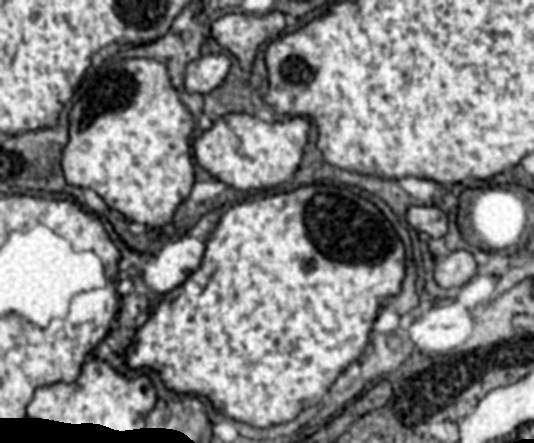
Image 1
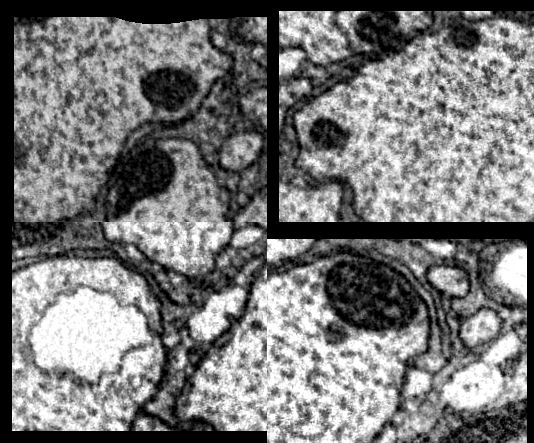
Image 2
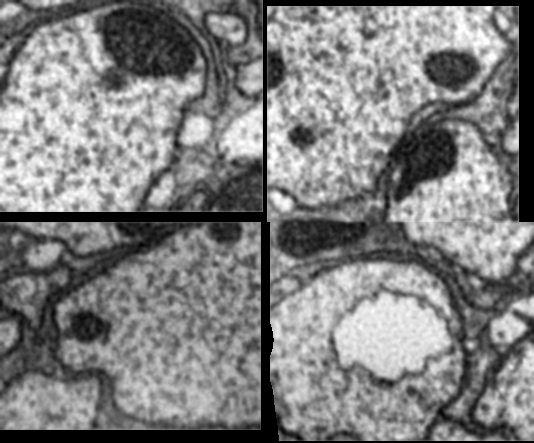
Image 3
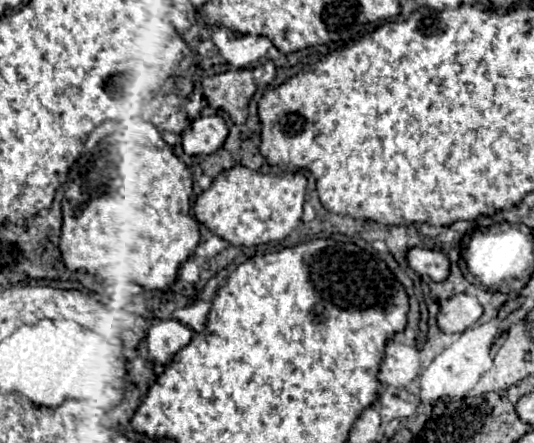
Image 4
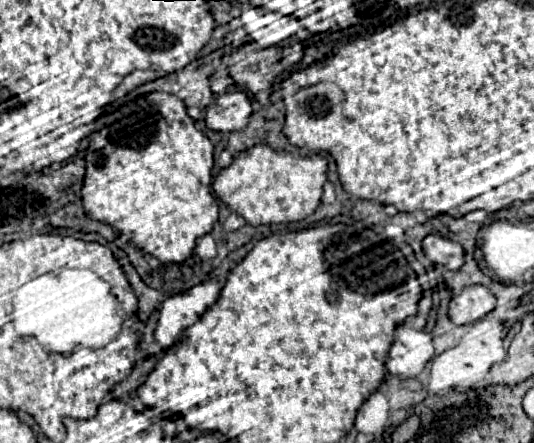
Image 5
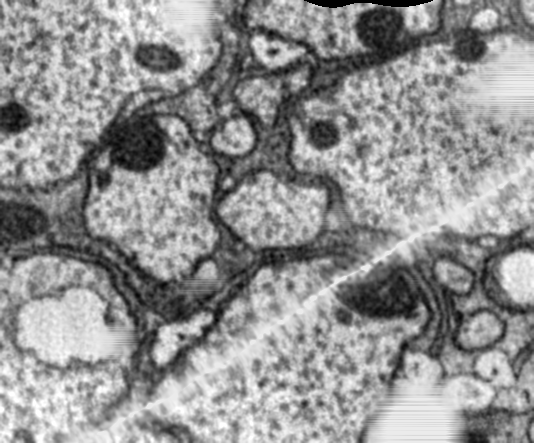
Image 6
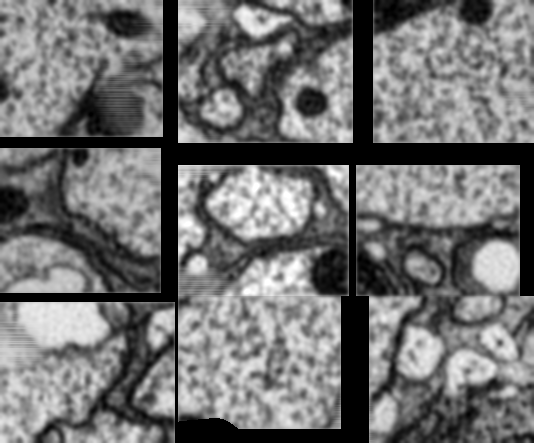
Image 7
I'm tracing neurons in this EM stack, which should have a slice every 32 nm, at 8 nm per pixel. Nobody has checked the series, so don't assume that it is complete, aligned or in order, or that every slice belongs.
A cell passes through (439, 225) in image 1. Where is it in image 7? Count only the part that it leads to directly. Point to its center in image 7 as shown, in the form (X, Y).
(422, 268)

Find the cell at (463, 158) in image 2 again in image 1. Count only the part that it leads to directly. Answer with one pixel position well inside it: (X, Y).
(458, 74)

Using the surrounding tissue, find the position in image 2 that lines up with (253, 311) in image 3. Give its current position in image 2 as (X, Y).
(492, 117)

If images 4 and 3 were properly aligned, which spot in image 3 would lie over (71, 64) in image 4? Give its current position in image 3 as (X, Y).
(394, 46)

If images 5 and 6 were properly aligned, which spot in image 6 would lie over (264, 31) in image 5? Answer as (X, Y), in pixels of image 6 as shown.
(273, 56)

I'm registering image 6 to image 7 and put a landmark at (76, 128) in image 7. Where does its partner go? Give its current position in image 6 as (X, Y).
(97, 158)

